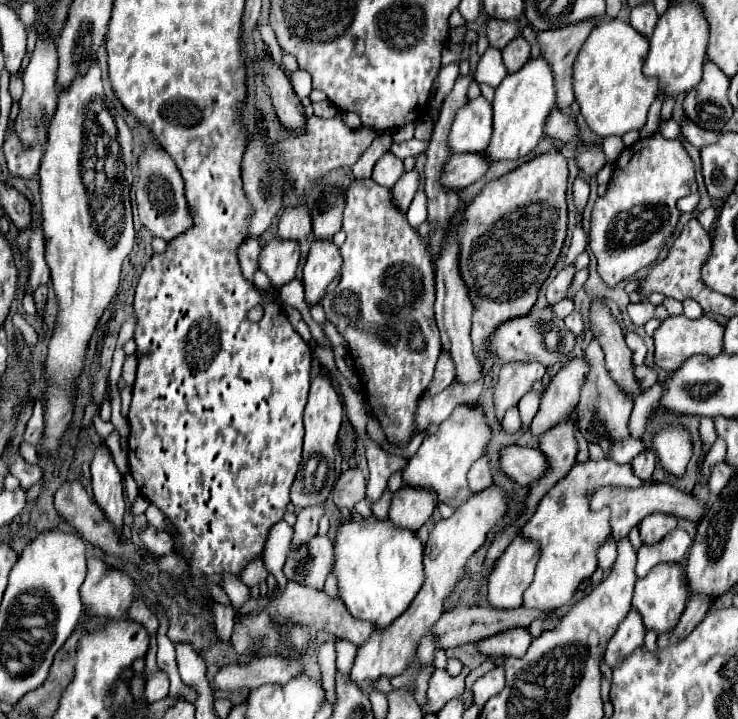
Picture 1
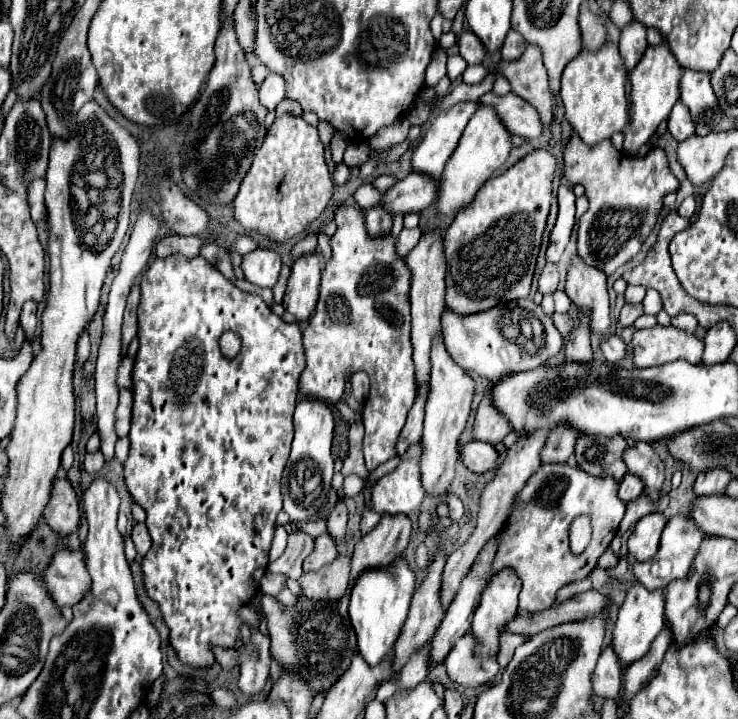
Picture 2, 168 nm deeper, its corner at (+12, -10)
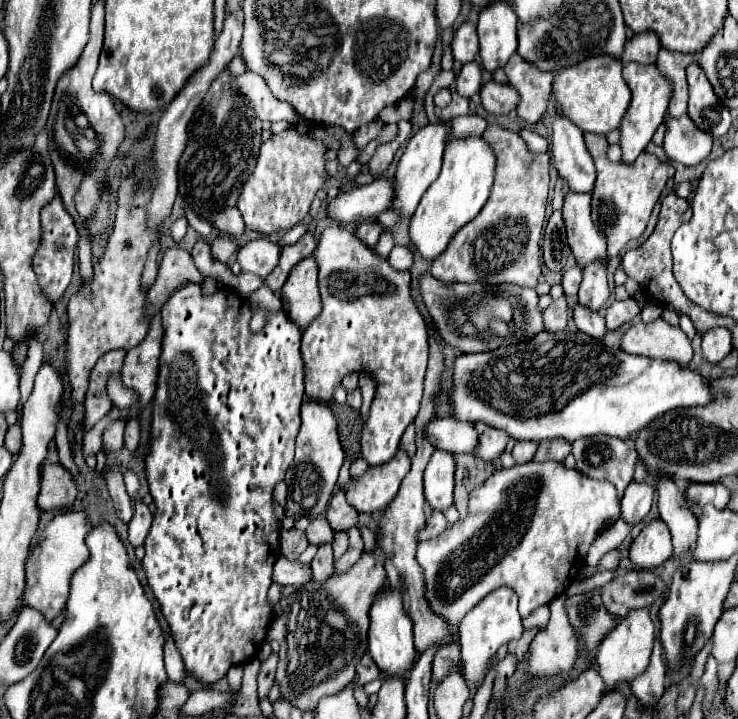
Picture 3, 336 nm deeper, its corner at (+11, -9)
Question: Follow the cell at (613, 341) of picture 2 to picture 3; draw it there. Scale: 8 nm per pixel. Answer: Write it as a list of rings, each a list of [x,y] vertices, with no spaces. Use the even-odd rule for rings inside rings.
[[[579,301],[573,305],[573,319],[575,319],[575,325],[579,331],[583,331],[595,339],[603,339],[607,333],[603,317],[597,311],[581,305]]]

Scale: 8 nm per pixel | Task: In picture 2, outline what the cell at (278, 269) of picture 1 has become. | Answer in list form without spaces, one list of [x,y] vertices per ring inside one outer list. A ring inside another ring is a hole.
[[[256,248],[242,260],[246,280],[262,288],[272,288],[278,282],[280,268],[282,268],[280,254],[268,248]]]

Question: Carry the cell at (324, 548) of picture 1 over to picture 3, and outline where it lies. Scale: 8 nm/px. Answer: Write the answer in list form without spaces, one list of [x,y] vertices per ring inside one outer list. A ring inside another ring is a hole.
[[[329,543],[319,547],[315,559],[311,561],[311,567],[313,567],[313,581],[323,583],[333,575],[333,547]]]

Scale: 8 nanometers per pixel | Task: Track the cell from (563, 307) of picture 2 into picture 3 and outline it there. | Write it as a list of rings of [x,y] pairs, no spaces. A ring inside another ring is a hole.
[[[575,265],[563,273],[563,289],[565,289],[565,297],[575,297],[575,295],[577,295],[581,277],[583,277],[583,269],[577,269]]]

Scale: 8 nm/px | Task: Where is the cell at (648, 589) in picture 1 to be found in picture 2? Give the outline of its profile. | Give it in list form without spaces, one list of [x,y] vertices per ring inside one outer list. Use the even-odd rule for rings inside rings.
[[[634,584],[628,588],[626,598],[620,606],[618,620],[614,626],[614,640],[612,648],[616,650],[622,664],[632,664],[640,660],[648,650],[652,640],[658,636],[658,632],[666,626],[664,618],[664,592],[662,590],[646,590],[642,584]]]

